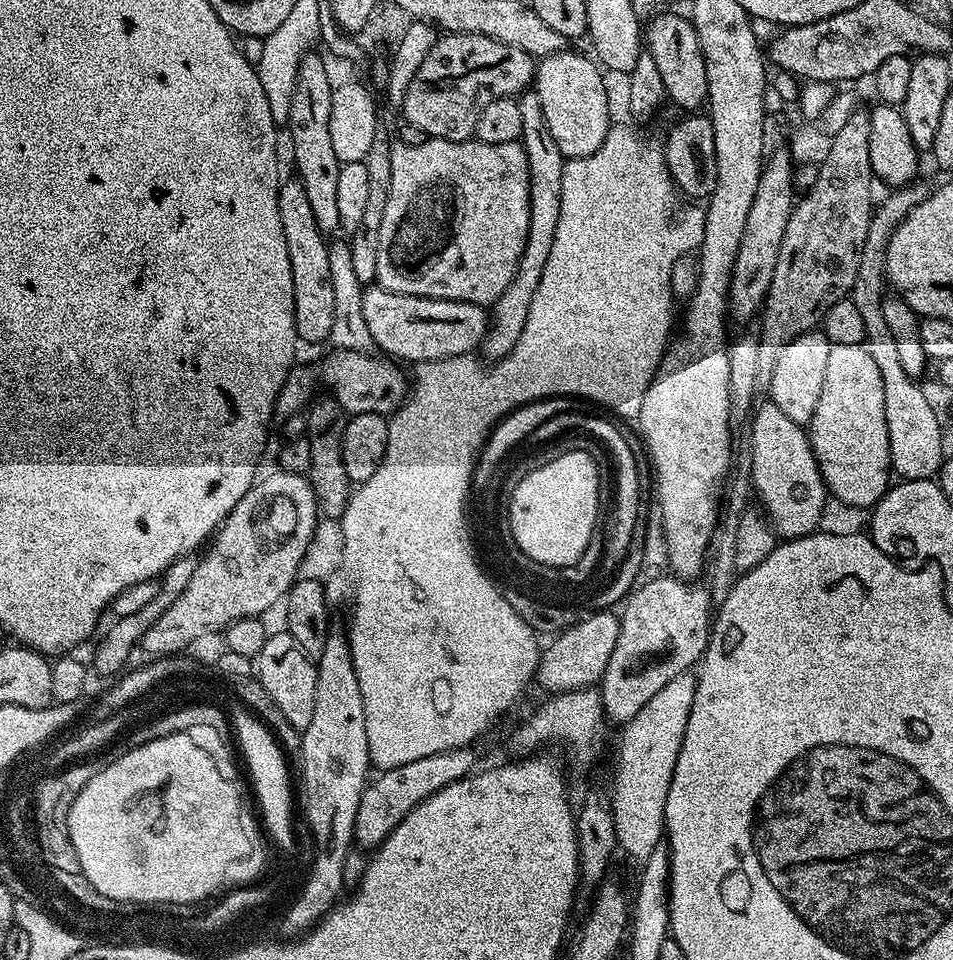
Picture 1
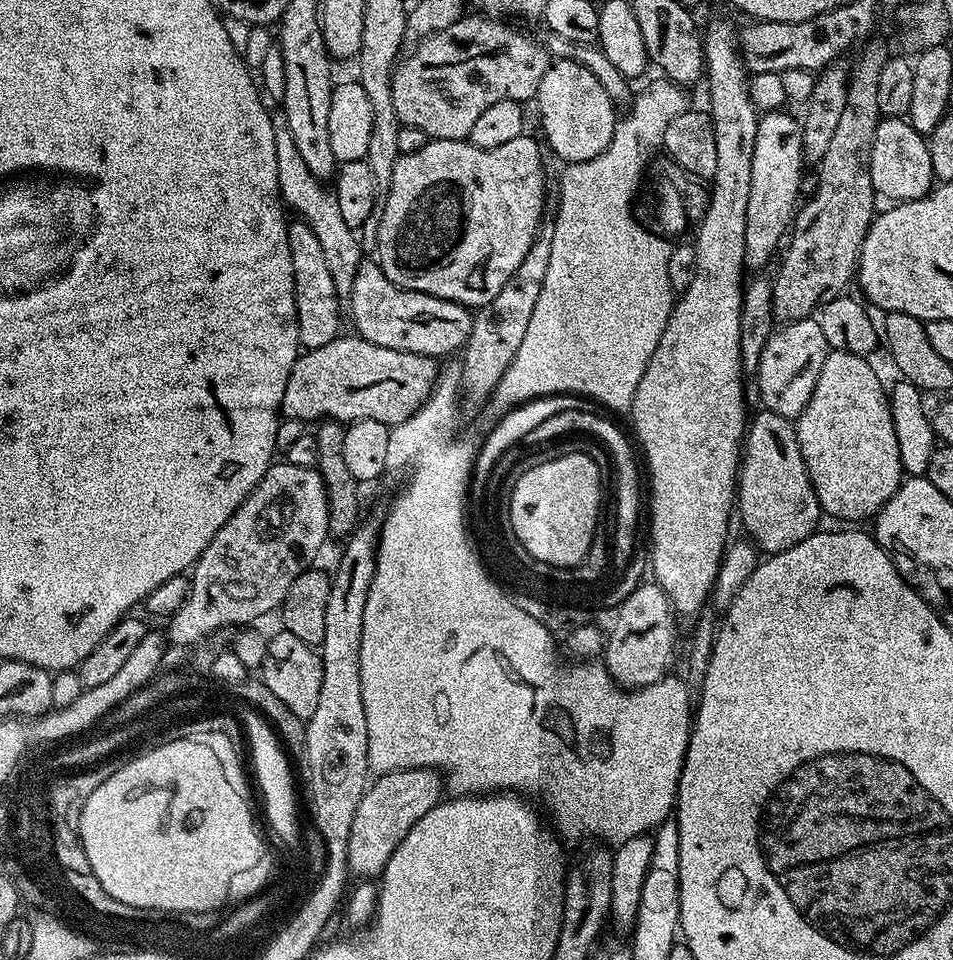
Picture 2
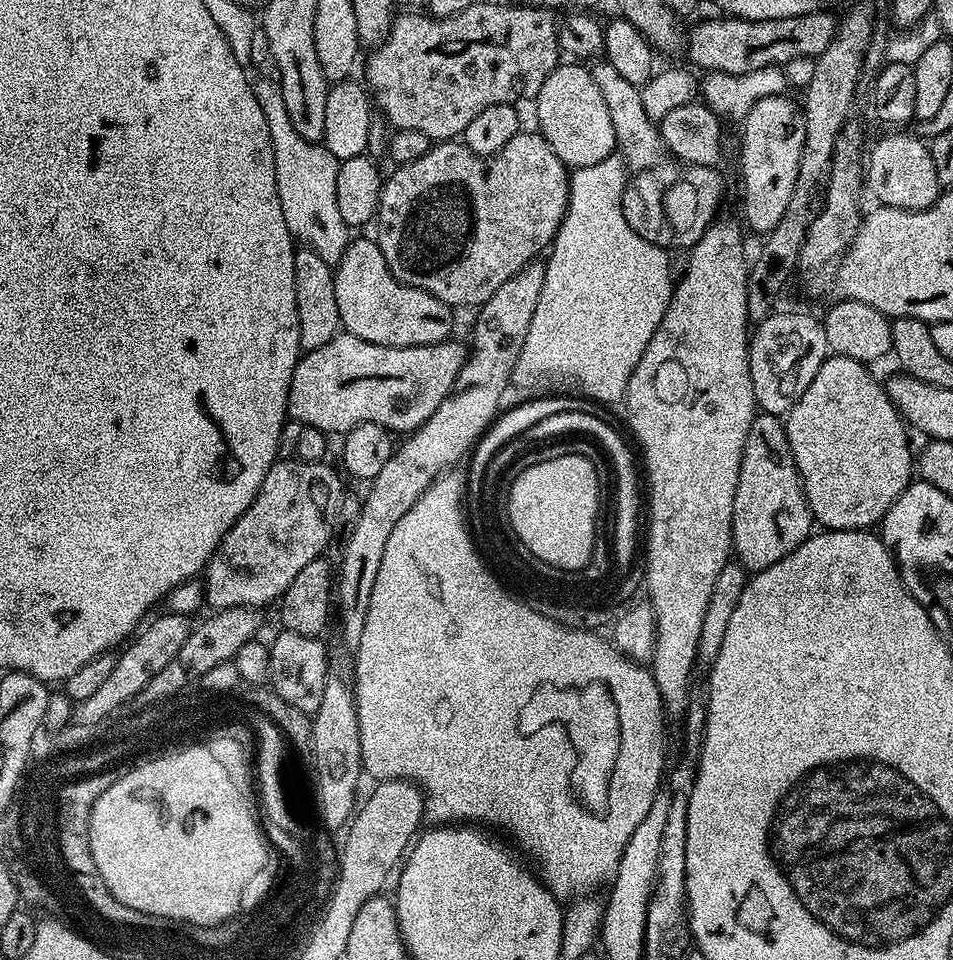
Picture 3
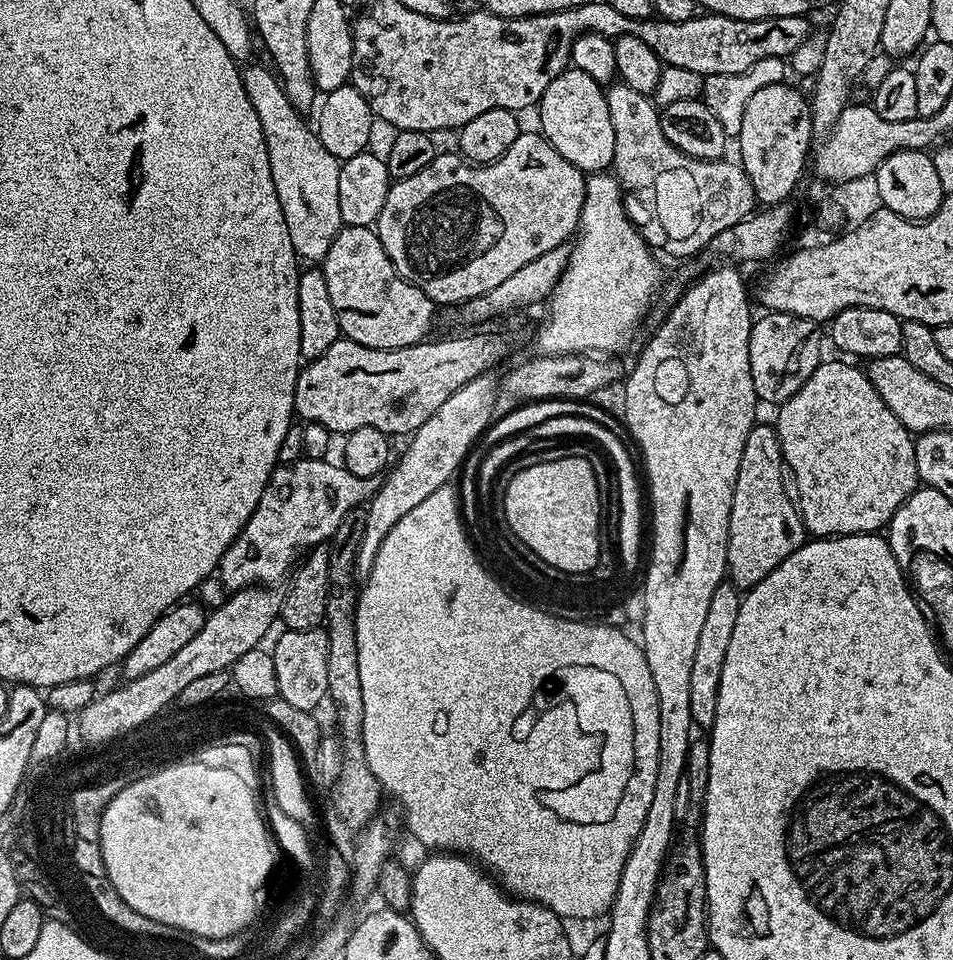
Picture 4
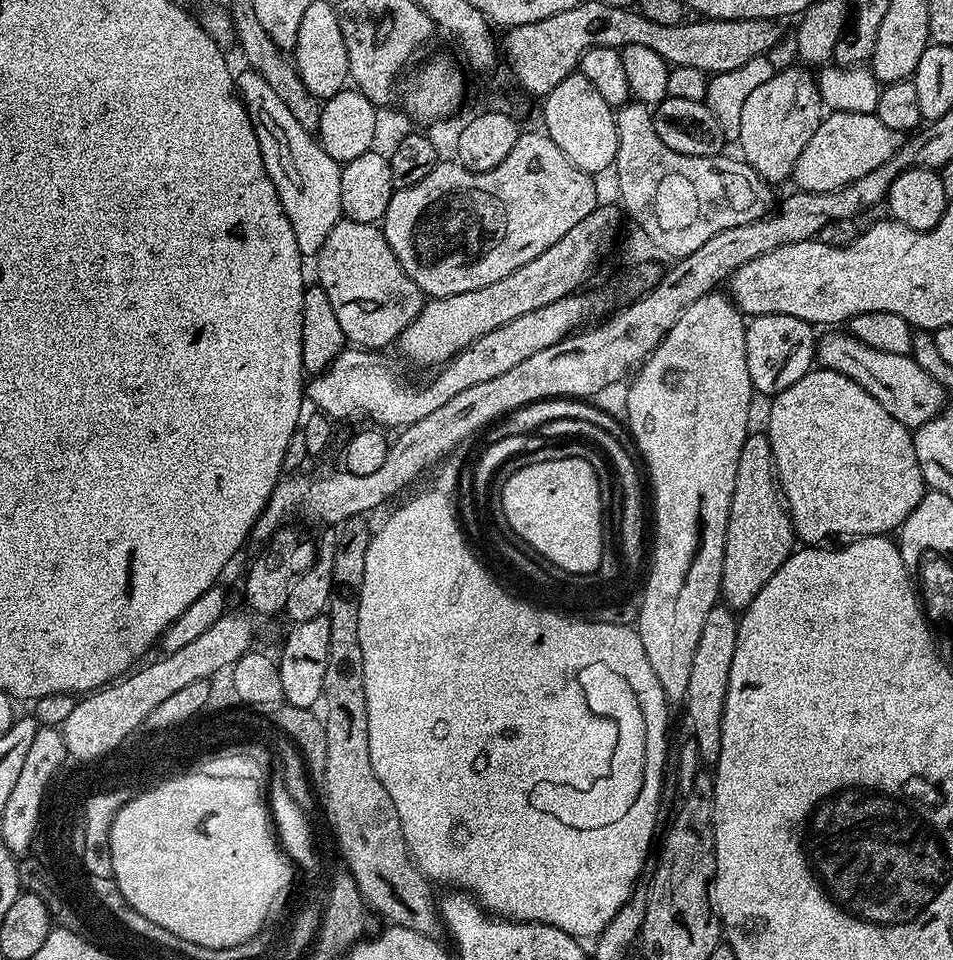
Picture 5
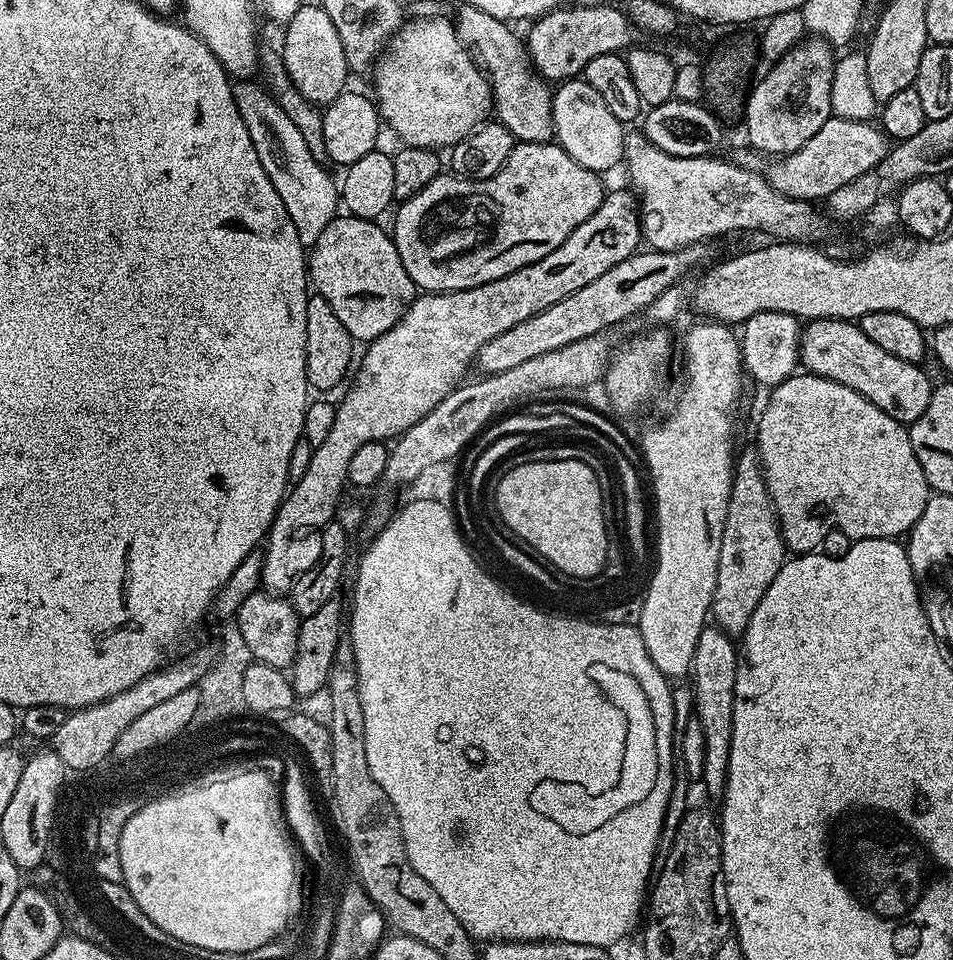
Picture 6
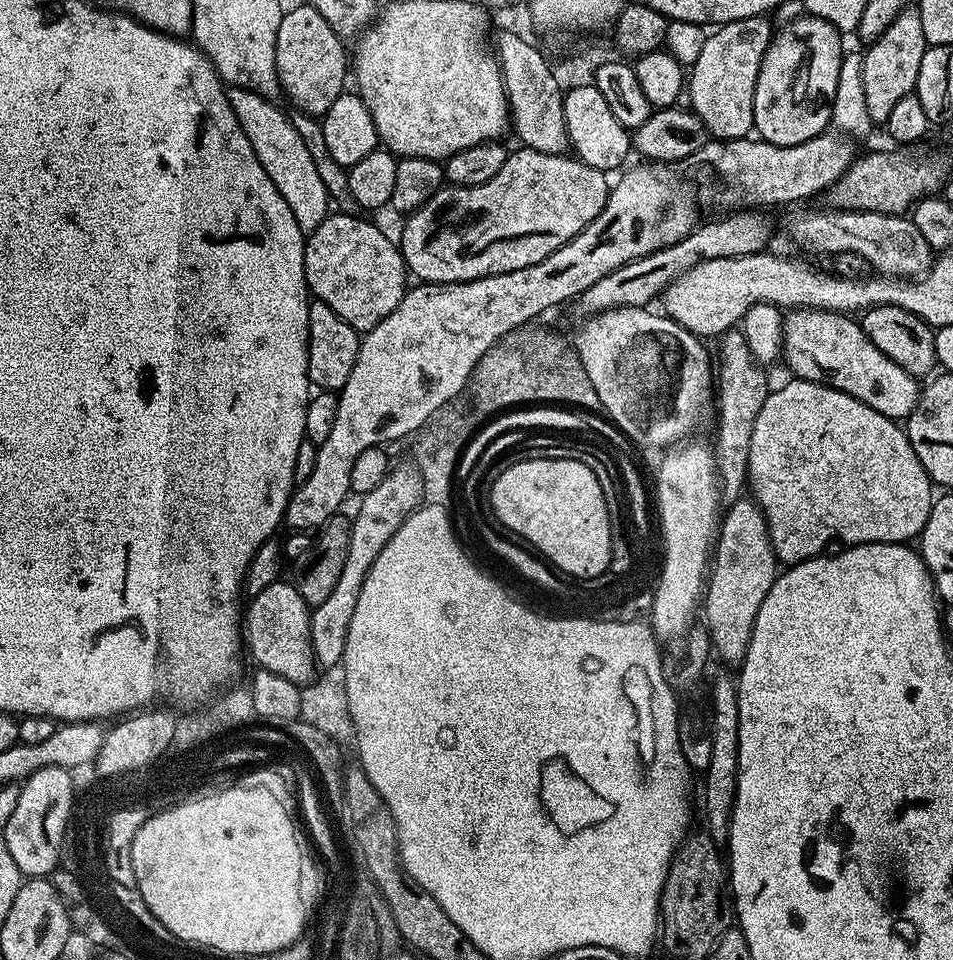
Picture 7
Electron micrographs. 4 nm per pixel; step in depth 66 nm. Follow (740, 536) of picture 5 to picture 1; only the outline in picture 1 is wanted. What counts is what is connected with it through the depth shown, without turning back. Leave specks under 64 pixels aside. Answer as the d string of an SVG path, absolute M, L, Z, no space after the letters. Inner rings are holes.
M765 402L761 408L760 406L761 404L751 414L752 433L748 436L748 444L752 447L750 475L755 499L757 501L760 499L759 507L781 541L811 536L821 527L820 519L824 516L824 499L827 501L830 493L824 486L824 479L812 453L812 444L808 441L807 431L801 425L791 421L775 404Z

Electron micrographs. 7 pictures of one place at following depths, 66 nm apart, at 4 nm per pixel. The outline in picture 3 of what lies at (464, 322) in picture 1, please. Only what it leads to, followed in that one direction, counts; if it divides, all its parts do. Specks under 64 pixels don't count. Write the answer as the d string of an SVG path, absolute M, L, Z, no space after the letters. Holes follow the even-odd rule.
M349 239L346 250L342 254L340 261L334 266L334 298L338 298L338 314L340 315L340 323L343 331L354 334L358 338L362 338L366 342L374 342L378 346L394 346L395 348L405 348L406 346L426 346L427 344L443 344L445 340L453 335L452 333L452 312L453 309L449 305L444 304L436 296L431 296L426 290L415 288L409 284L403 284L390 270L390 266L386 262L386 258L382 254L380 245L375 239L356 240Z

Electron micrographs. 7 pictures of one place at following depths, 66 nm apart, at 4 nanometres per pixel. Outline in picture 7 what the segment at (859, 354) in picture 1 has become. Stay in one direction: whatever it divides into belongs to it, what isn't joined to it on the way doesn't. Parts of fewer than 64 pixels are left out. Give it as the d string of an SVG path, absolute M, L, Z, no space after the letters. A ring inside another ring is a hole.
M789 379L789 384L781 388L773 387L762 402L762 410L755 419L754 432L751 435L750 458L748 468L747 487L750 489L751 499L762 510L768 523L768 537L777 561L781 565L791 566L801 564L803 560L811 560L819 556L831 540L845 540L848 546L857 544L903 544L912 542L919 537L926 526L926 518L930 518L930 510L934 503L934 485L932 479L926 474L922 462L918 462L918 454L914 454L914 446L910 446L907 431L897 421L886 418L886 414L878 414L878 410L870 410L866 402L858 402L850 394L825 384L815 384L809 380Z

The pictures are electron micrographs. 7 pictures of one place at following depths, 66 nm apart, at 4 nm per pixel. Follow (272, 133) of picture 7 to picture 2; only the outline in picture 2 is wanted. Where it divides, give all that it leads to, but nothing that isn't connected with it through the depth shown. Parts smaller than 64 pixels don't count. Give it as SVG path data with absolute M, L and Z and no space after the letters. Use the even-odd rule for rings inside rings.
M280 126L276 129L276 153L278 154L278 186L280 199L289 209L296 211L295 215L305 220L314 230L315 237L322 245L324 257L330 278L334 278L334 286L342 298L350 294L354 284L354 274L362 263L362 240L346 222L342 222L342 214L338 211L336 193L320 177L310 174L310 166L306 166L302 154L298 154L298 146L294 146L294 138L287 128Z

